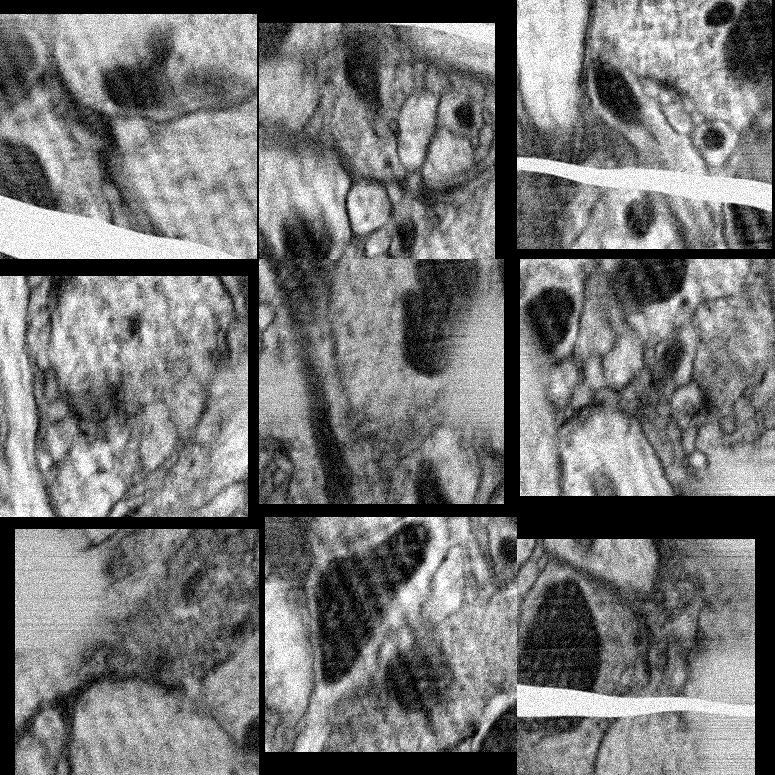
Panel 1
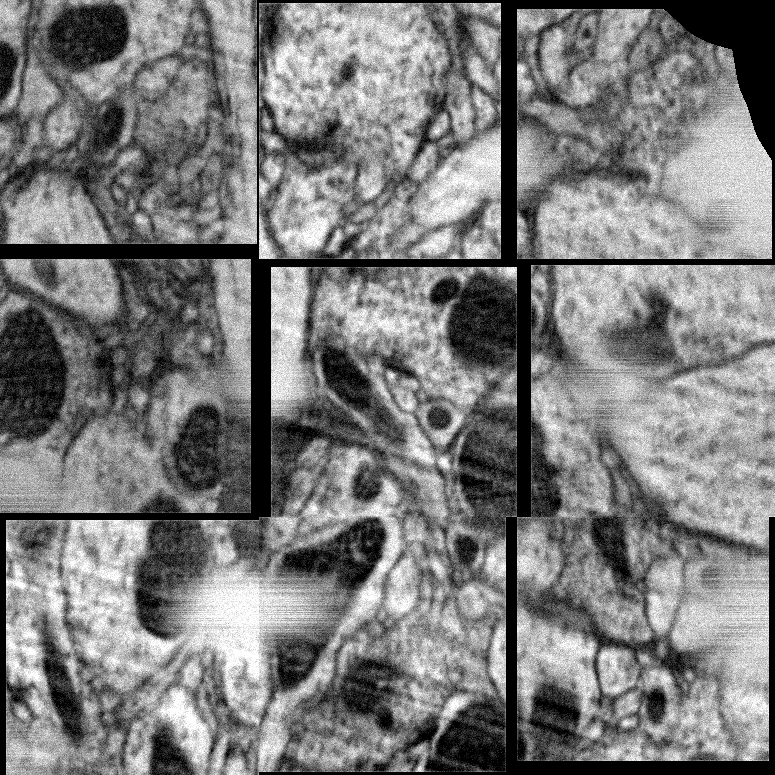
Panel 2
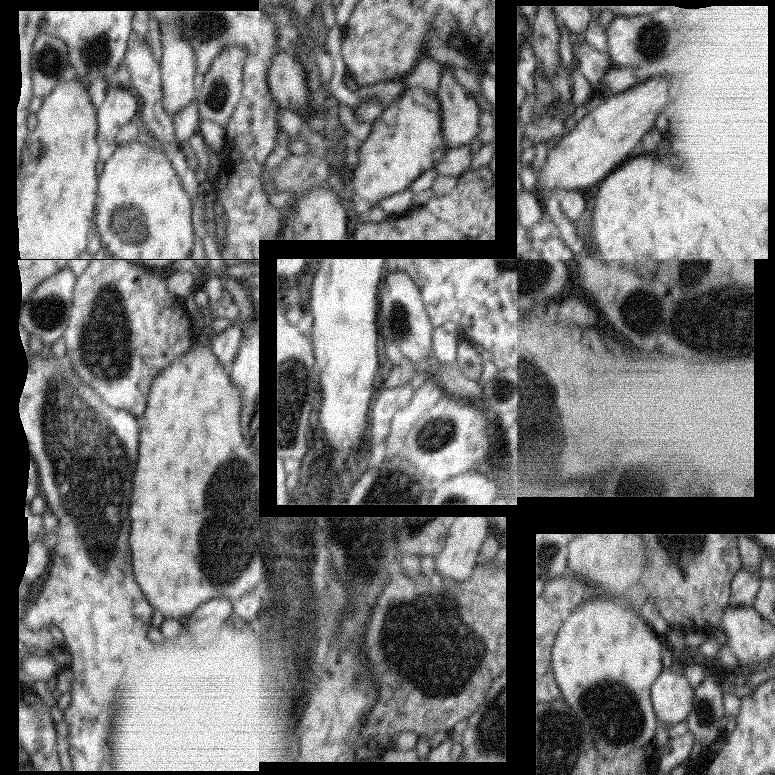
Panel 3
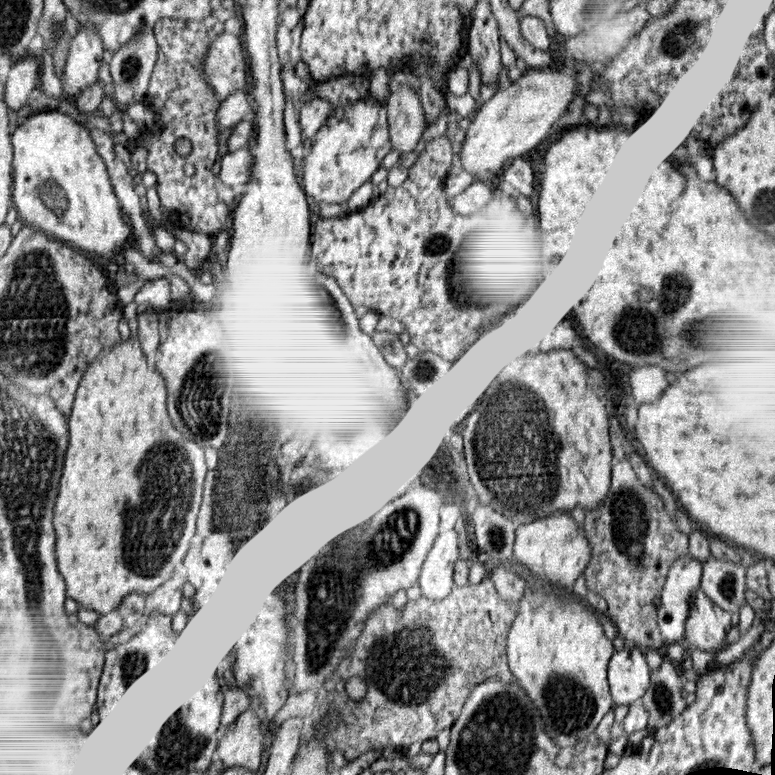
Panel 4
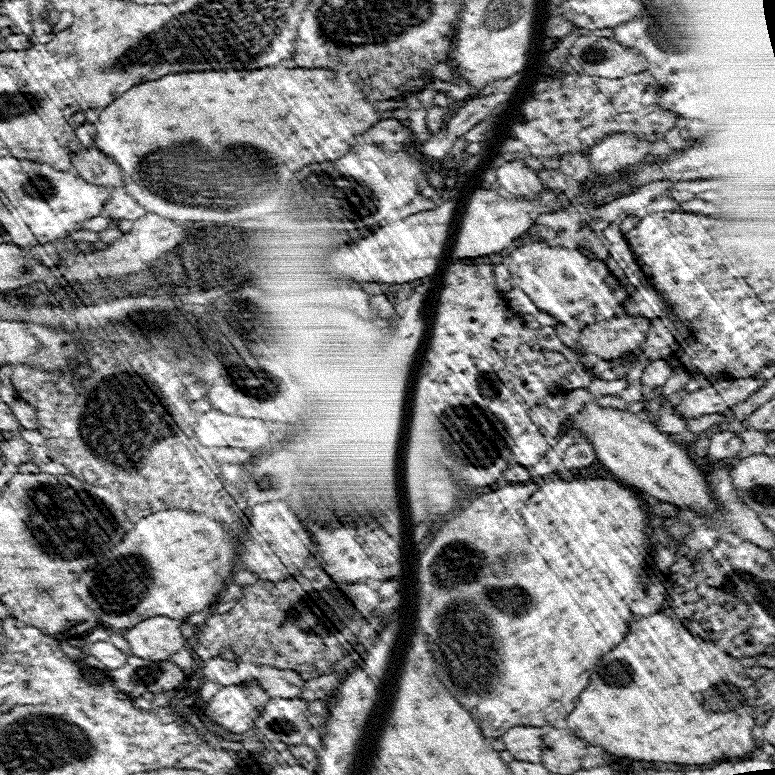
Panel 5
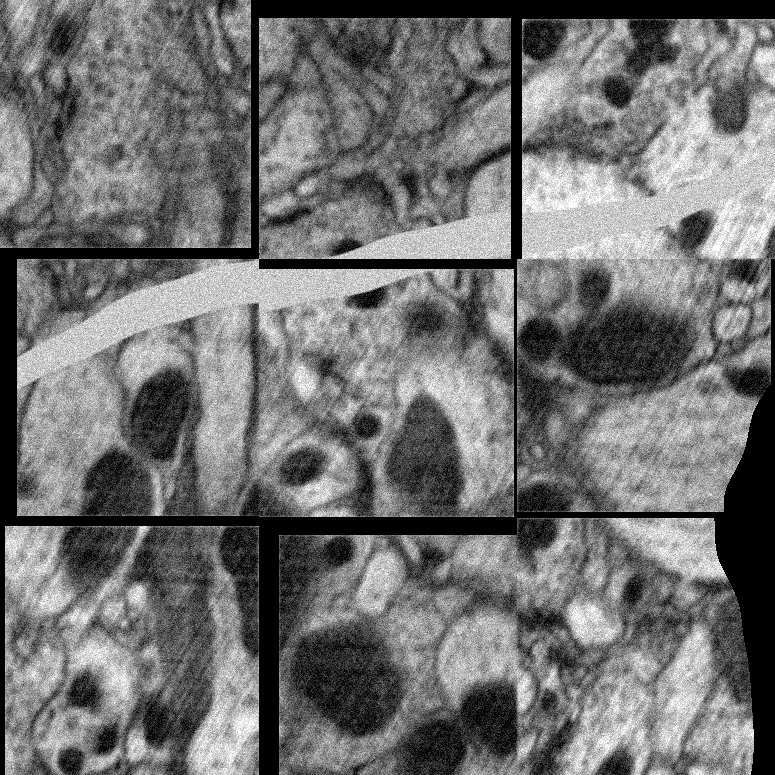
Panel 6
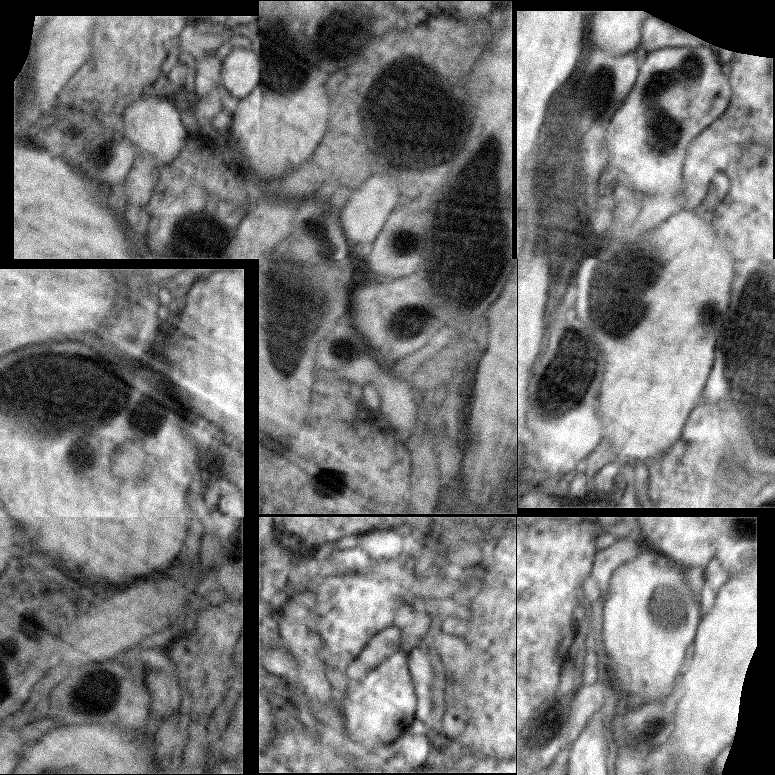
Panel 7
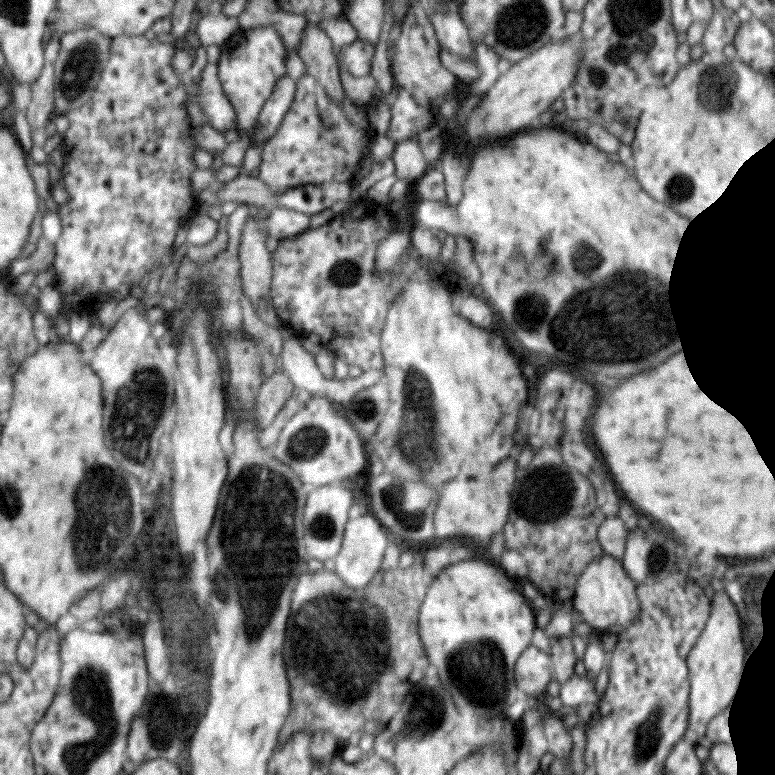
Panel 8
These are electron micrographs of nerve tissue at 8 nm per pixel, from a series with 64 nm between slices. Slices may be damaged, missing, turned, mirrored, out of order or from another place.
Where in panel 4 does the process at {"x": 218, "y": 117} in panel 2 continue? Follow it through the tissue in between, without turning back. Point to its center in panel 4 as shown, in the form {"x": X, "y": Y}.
{"x": 232, "y": 110}

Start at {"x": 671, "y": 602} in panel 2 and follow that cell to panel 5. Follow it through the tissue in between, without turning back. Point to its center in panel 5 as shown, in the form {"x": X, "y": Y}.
{"x": 280, "y": 684}

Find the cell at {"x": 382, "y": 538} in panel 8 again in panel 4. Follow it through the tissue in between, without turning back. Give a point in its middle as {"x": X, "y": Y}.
{"x": 436, "y": 580}

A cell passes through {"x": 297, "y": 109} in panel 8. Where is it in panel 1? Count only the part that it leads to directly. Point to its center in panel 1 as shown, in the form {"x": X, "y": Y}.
{"x": 98, "y": 471}

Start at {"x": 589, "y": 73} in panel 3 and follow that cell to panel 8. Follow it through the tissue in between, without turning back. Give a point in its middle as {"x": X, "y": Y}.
{"x": 451, "y": 32}

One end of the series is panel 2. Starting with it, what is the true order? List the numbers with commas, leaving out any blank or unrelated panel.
2, 1, 4, 5, 3, 6, 7, 8

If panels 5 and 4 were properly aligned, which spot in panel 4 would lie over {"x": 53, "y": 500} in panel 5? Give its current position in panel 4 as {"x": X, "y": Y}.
{"x": 476, "y": 746}

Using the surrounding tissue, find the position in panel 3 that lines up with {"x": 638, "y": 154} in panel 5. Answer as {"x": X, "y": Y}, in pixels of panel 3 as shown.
{"x": 280, "y": 56}

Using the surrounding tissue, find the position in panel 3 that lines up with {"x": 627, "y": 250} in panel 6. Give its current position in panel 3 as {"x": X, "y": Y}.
{"x": 734, "y": 229}

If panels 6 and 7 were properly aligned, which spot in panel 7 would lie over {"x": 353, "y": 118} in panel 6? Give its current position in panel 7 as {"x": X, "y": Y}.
{"x": 299, "y": 623}

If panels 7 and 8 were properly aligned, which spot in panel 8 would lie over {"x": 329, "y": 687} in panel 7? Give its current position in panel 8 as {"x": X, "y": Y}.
{"x": 306, "y": 74}

